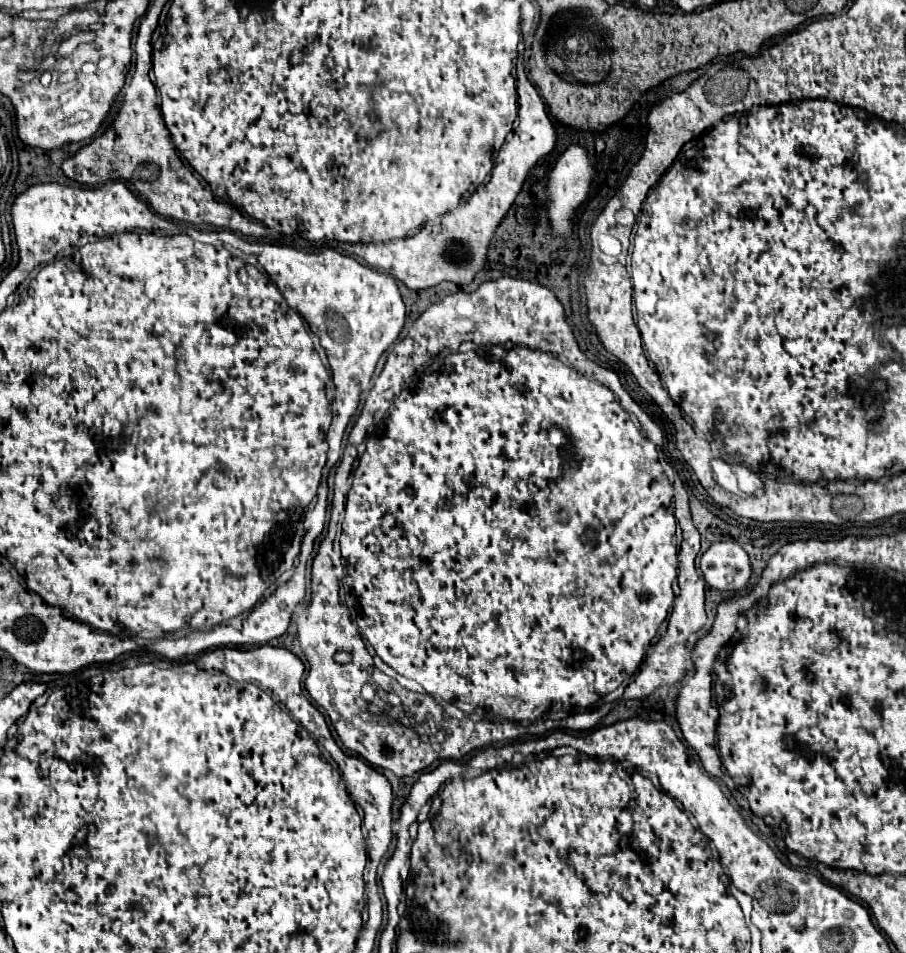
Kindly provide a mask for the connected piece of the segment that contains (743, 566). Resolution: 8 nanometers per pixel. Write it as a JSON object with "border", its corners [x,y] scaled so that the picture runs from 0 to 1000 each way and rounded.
{"border":[[[809,568],[787,570],[772,589],[778,610],[794,620],[816,620],[827,612],[829,591],[818,572]]]}

